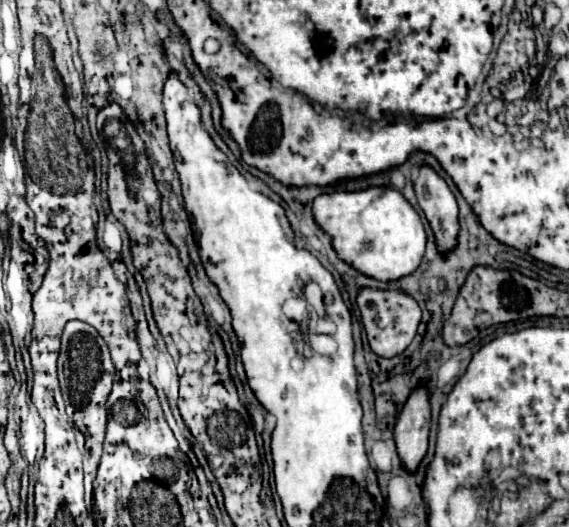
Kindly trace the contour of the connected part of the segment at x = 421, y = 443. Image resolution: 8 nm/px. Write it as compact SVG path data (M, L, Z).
M426 387L412 391L406 401L398 423L394 427L394 441L406 473L416 473L428 453L428 427L430 427L430 393Z

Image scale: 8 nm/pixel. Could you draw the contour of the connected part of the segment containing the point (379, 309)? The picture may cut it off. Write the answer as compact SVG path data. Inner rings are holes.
M360 287L356 303L362 313L362 323L368 335L368 343L376 355L394 357L410 345L410 341L416 335L418 323L420 323L420 307L416 305L416 299L410 293L404 293L400 289L384 291L384 289Z

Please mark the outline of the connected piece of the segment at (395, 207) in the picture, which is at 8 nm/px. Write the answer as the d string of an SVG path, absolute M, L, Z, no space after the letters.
M392 187L322 193L314 199L314 219L332 237L342 261L378 281L392 281L412 273L424 257L424 223L404 195Z

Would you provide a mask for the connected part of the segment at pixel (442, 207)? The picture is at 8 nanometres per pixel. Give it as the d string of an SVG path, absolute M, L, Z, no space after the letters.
M424 163L414 181L414 191L418 205L434 229L438 249L452 249L458 235L458 205L448 183L430 165Z

